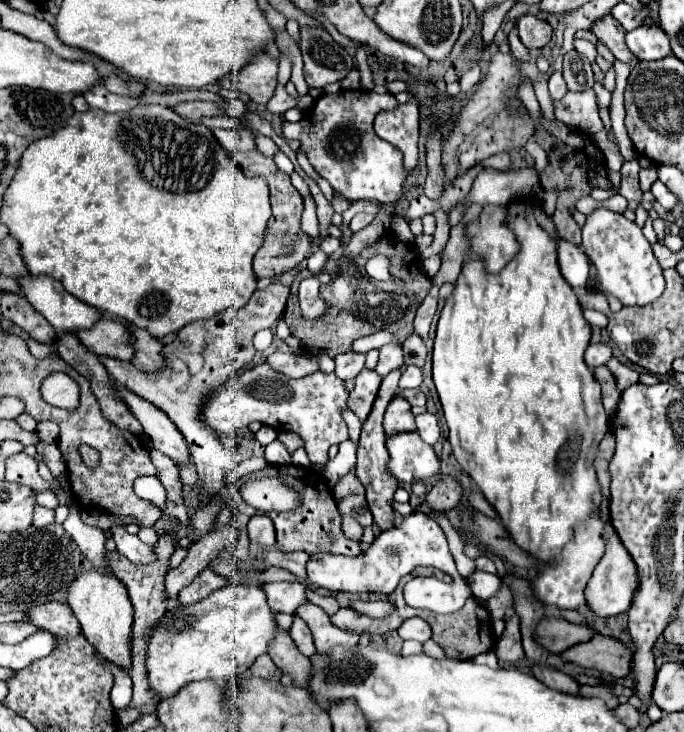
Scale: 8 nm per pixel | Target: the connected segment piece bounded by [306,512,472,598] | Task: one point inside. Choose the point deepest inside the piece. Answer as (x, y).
(417, 541)

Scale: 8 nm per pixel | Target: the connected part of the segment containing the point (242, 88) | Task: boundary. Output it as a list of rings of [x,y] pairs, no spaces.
[[[258,54],[252,64],[248,64],[240,72],[232,72],[230,76],[222,78],[220,86],[248,94],[250,100],[256,104],[266,104],[274,94],[276,74],[278,62],[268,54]]]

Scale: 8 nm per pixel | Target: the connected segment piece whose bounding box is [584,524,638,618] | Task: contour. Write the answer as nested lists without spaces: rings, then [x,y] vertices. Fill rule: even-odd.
[[[606,524],[606,530],[604,530],[604,538],[606,538],[606,554],[602,556],[602,560],[598,562],[584,594],[586,594],[586,602],[590,606],[590,610],[600,616],[600,618],[606,618],[606,616],[616,616],[616,614],[622,614],[630,608],[632,604],[632,596],[638,588],[638,576],[636,576],[636,568],[634,568],[634,562],[630,560],[630,554],[626,552],[626,548],[622,546],[616,530],[612,524]]]

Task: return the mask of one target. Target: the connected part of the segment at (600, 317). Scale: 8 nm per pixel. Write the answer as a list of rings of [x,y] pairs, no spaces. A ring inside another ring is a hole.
[[[584,310],[584,318],[592,326],[598,326],[598,328],[606,328],[606,324],[608,324],[608,318],[602,312],[596,312],[596,310]]]

